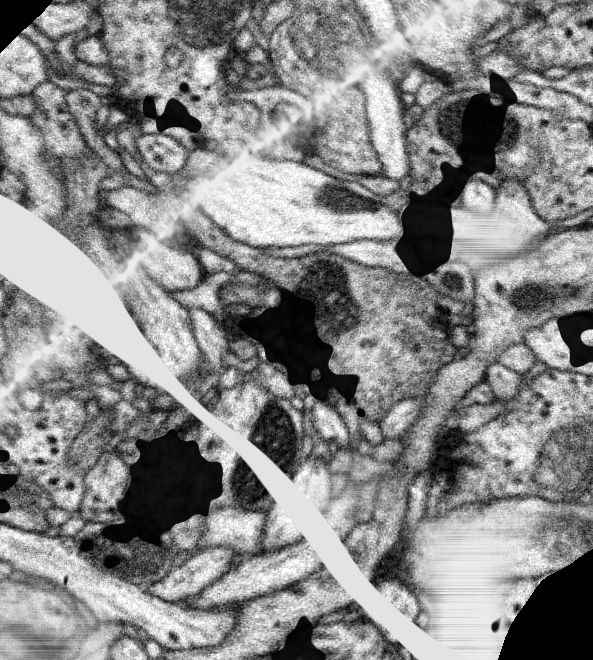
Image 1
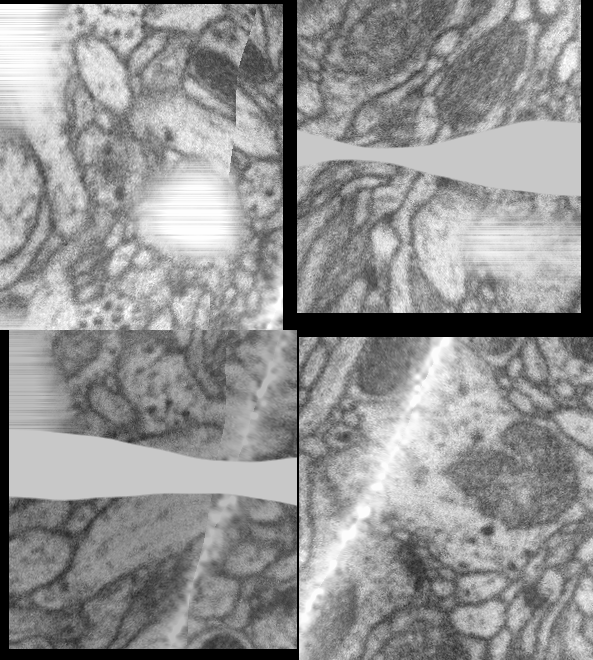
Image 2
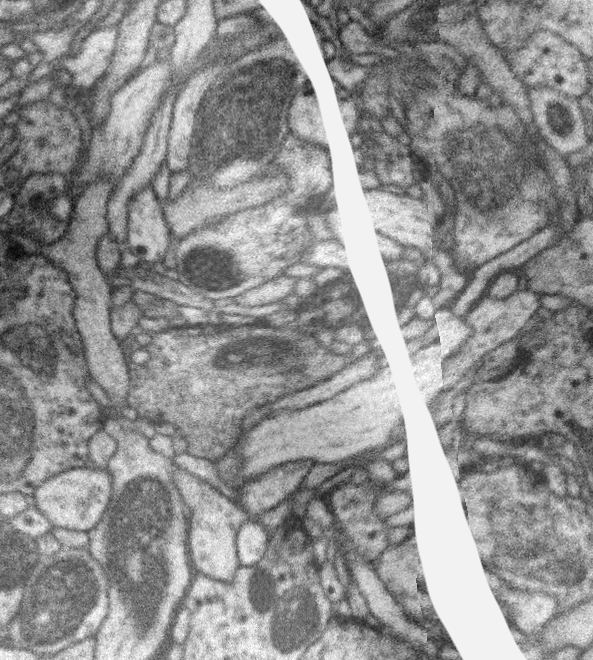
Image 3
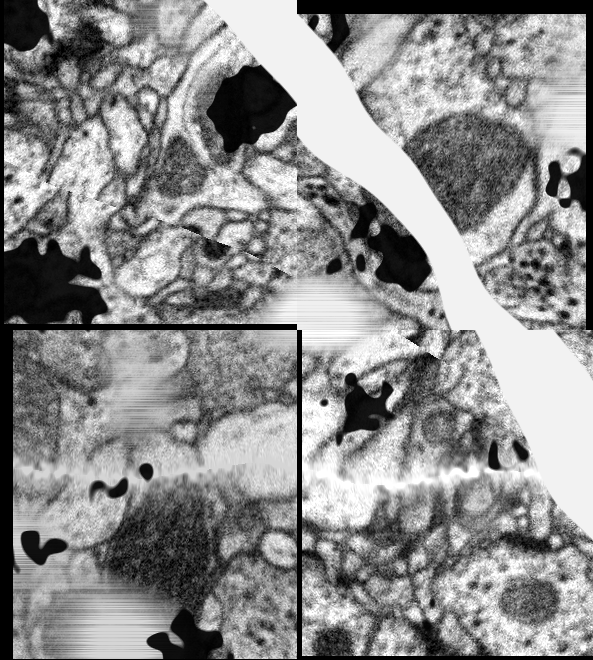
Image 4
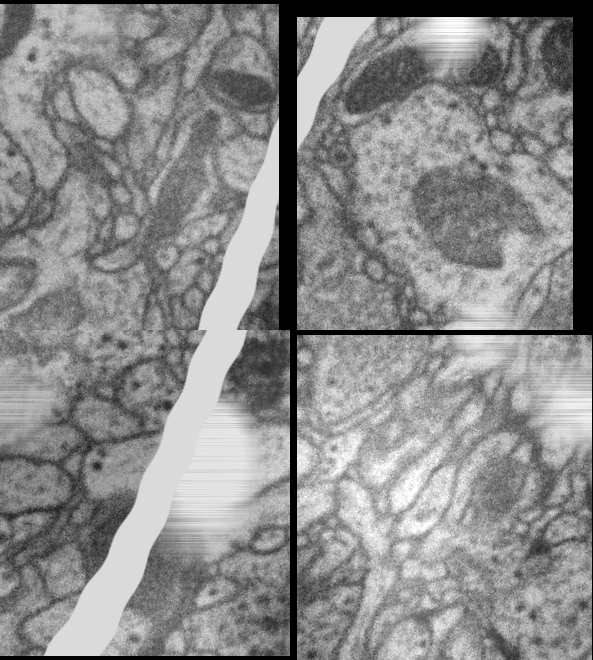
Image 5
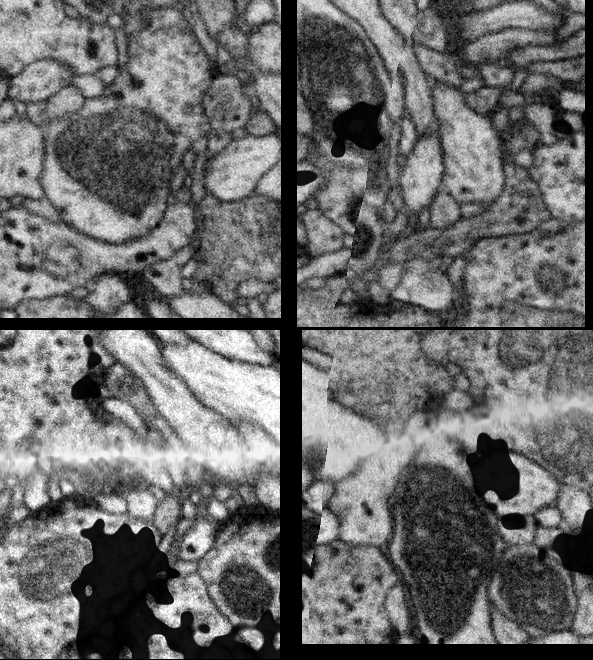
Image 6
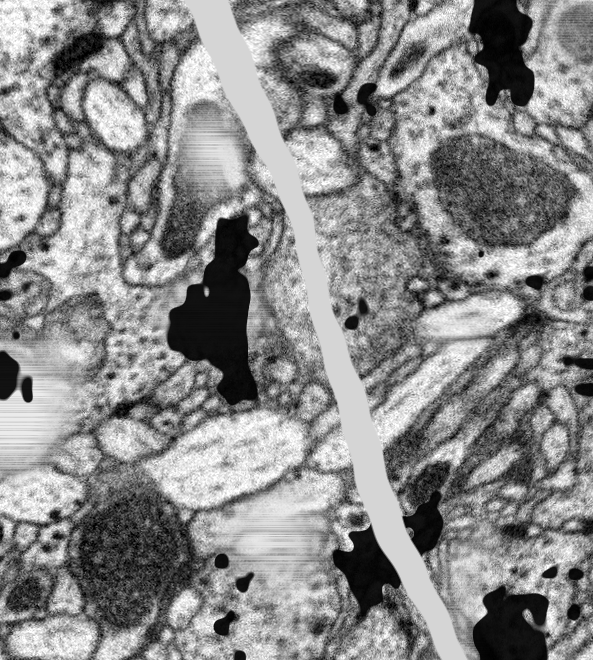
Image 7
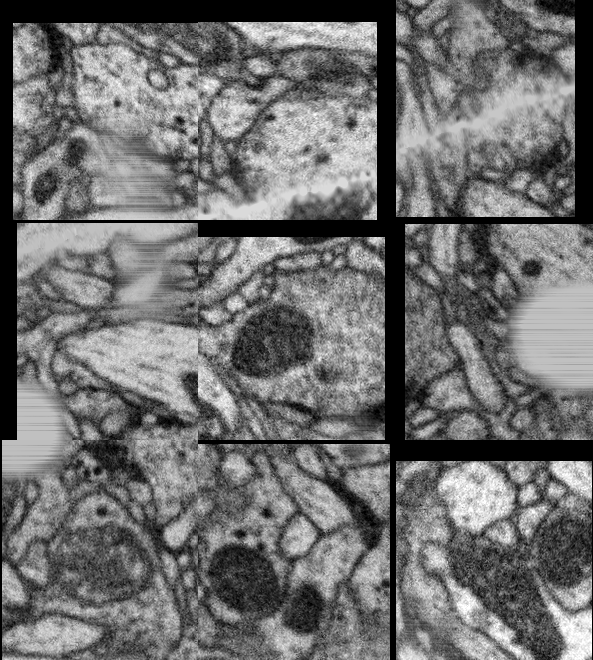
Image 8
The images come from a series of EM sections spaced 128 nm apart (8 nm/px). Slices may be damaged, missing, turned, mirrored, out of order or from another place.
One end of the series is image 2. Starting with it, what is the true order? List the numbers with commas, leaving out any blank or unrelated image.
2, 5, 7, 4, 6, 3, 1, 8

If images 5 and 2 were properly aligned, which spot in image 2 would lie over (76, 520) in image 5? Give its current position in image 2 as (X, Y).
(101, 584)

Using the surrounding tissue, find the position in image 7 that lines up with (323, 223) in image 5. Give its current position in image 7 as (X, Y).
(339, 184)

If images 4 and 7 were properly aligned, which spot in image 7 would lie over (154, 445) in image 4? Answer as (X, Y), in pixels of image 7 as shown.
(141, 440)

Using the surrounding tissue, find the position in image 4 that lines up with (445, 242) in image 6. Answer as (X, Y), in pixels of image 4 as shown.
(124, 243)

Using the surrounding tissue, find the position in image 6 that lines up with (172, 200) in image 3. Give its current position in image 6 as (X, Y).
(394, 164)

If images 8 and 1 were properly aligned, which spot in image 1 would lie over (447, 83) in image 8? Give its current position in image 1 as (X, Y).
(213, 625)

